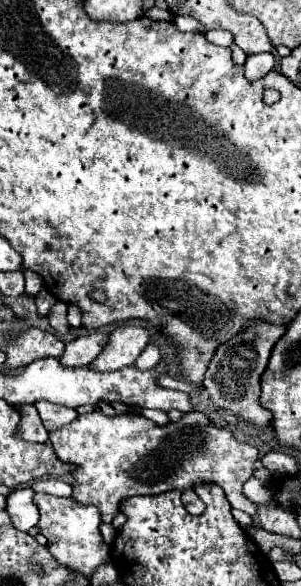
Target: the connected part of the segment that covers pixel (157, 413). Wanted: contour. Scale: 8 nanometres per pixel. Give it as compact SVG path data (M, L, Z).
M144 408L144 410L142 410L142 416L150 418L150 420L152 420L154 424L158 424L158 426L166 426L166 424L170 424L168 414L162 412L162 410L148 410L148 408Z

